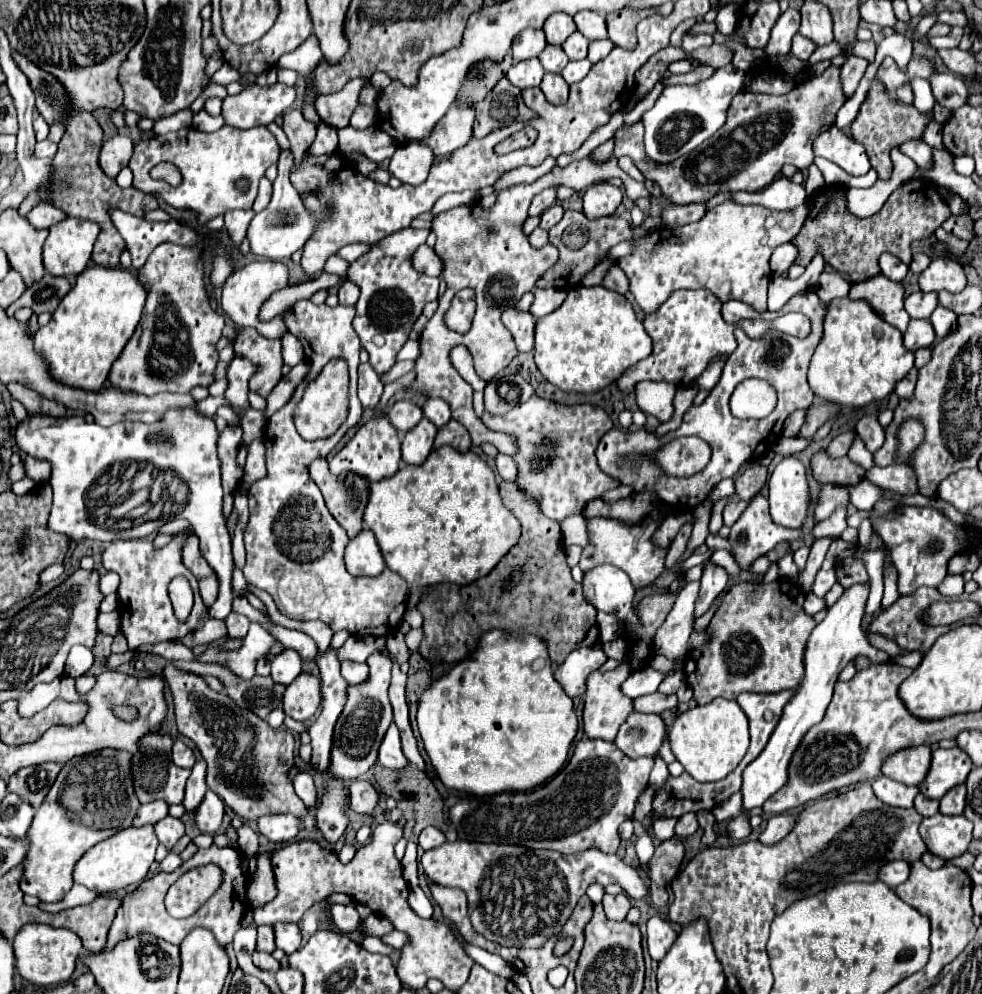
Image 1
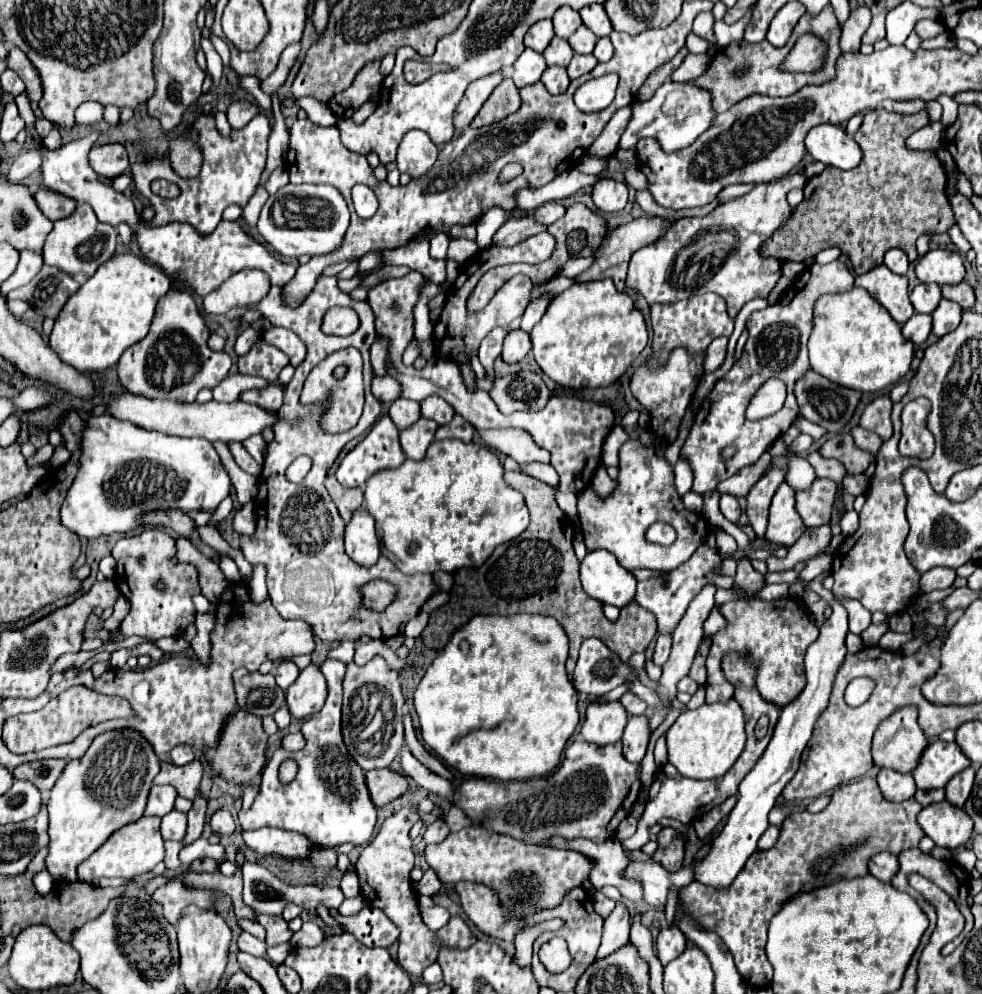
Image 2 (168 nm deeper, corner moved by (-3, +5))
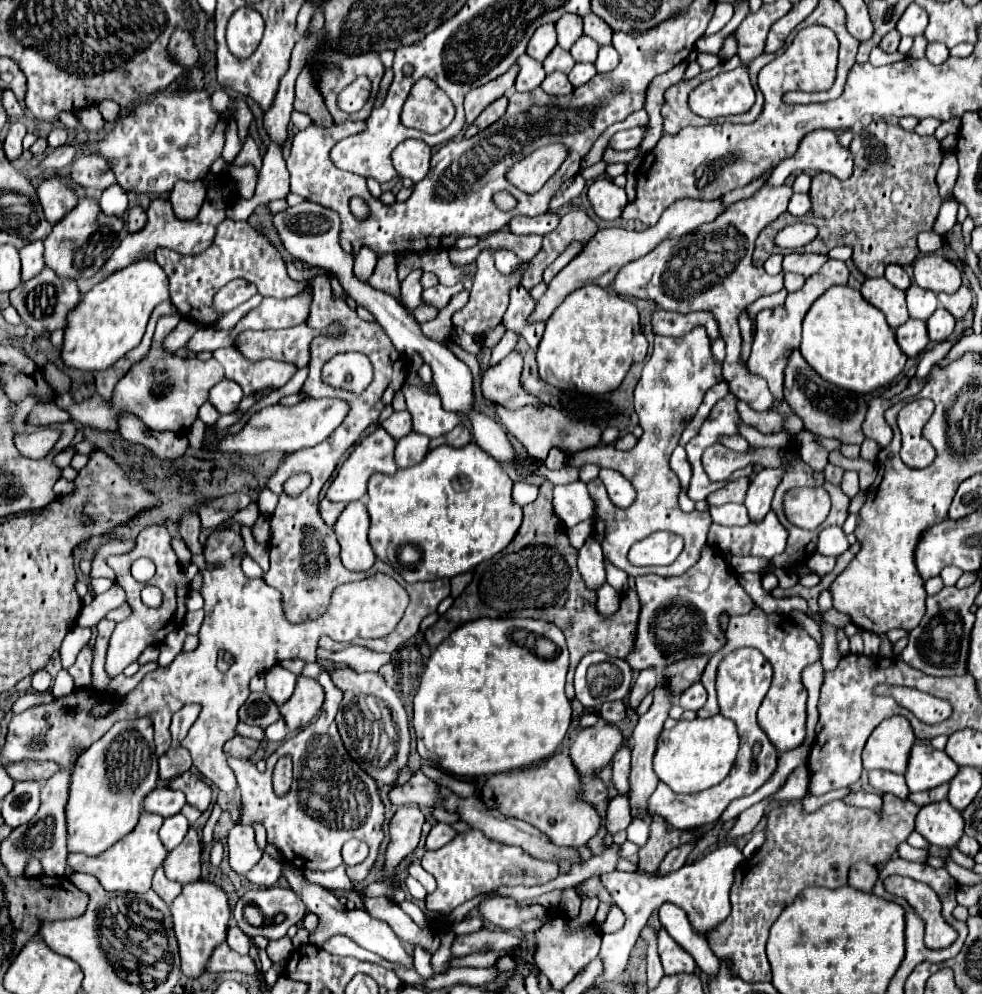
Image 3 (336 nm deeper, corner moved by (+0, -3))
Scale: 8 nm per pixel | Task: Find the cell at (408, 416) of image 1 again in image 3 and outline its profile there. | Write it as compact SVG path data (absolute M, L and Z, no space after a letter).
M396 411L392 413L384 423L382 427L394 437L394 439L400 439L404 435L408 435L412 431L412 417L408 411Z

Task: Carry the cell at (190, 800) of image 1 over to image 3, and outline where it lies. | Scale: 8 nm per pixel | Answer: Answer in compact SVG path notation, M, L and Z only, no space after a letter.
M190 827L190 833L186 833L182 845L168 853L164 871L170 881L178 881L180 885L200 879L200 837L194 827Z

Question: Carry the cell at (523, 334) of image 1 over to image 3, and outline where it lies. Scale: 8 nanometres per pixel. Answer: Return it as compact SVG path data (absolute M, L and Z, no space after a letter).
M512 351L500 363L490 367L482 377L482 395L488 401L500 403L508 409L518 409L524 405L536 405L538 399L528 395L520 387L522 355Z

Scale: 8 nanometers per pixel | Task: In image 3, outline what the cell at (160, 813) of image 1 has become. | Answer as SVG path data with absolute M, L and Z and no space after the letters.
M158 785L154 791L148 793L146 803L144 803L144 811L156 813L156 815L166 819L166 817L180 813L180 809L184 805L186 805L186 799L184 799L182 791L172 791L164 785Z

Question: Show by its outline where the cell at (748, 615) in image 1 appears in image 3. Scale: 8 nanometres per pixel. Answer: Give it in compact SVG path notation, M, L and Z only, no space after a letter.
M754 607L746 615L730 617L730 623L726 629L726 645L710 657L702 673L702 685L708 691L708 701L702 709L698 709L698 717L712 717L720 713L718 701L716 701L716 687L714 687L716 669L722 657L732 653L732 649L738 649L738 647L756 647L770 661L774 669L772 685L758 709L758 725L764 729L764 733L770 737L770 741L780 753L798 747L806 735L806 697L808 695L802 683L802 671L808 665L820 661L820 655L822 655L820 643L812 639L802 627L798 627L788 615L782 615L782 613L766 613L760 607Z

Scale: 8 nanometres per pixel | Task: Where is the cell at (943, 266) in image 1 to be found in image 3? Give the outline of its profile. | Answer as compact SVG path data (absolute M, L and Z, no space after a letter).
M926 255L914 261L914 283L934 293L956 293L962 285L960 269L944 257Z

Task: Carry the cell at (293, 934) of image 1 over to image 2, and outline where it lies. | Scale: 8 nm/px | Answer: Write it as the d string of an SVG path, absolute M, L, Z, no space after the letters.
M307 921L307 923L303 923L301 931L297 931L297 933L293 935L291 945L293 945L293 947L315 947L315 945L319 945L323 939L325 939L325 931L323 931L317 923Z

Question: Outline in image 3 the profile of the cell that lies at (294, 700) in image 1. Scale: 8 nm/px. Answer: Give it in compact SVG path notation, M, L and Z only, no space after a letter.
M298 677L292 697L280 707L280 713L290 731L306 727L320 711L324 701L324 691L316 679Z

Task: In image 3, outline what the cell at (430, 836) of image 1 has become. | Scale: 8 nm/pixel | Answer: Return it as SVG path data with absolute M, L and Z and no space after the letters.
M436 823L436 825L432 827L432 831L428 833L428 837L426 837L426 849L432 851L432 849L444 847L448 841L454 839L454 835L456 835L456 831L454 831L450 825L446 825L446 823Z

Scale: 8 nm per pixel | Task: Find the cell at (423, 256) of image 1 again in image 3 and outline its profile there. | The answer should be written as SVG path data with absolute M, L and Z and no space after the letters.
M458 283L458 285L454 285L454 287L436 285L436 287L426 289L426 291L422 293L422 297L424 297L424 301L426 301L428 305L432 305L432 307L436 307L436 309L442 309L444 305L448 305L448 299L450 299L454 293L458 293L460 289L462 289L462 285L460 285L460 283Z

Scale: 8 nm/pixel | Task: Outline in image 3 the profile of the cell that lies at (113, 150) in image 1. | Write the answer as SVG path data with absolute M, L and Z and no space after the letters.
M98 155L78 157L72 163L70 177L74 183L78 183L86 189L94 189L94 191L104 191L106 187L116 183L114 171L110 169L110 165L106 165L106 159L98 157Z

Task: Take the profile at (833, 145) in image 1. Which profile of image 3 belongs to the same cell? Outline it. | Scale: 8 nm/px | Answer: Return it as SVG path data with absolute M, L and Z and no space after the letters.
M814 131L808 133L794 157L782 161L774 173L766 179L764 187L782 185L782 179L792 171L826 171L838 179L848 179L854 169L854 157L848 147L842 147L834 131Z

